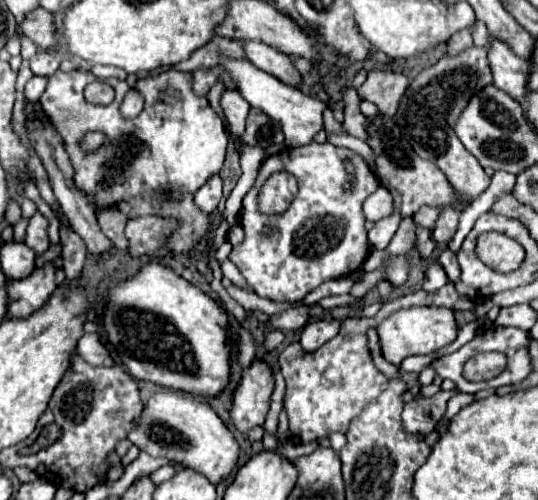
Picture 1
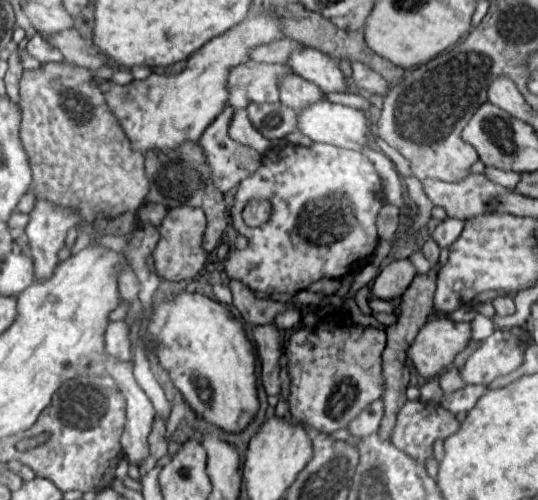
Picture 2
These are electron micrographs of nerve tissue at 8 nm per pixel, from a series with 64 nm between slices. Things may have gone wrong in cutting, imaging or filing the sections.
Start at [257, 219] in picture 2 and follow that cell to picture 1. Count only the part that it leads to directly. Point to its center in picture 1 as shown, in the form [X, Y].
[280, 190]

